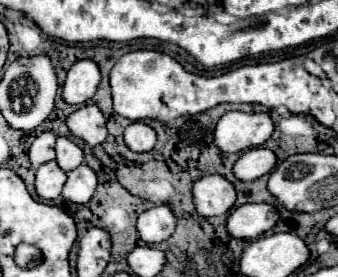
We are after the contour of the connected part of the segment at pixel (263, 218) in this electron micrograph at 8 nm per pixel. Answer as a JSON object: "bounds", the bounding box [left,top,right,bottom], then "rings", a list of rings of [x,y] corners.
{"bounds":[227,204,279,240],"rings":[[[243,204],[235,208],[227,220],[227,230],[235,238],[255,240],[259,234],[271,230],[279,222],[279,212],[273,204]]]}

